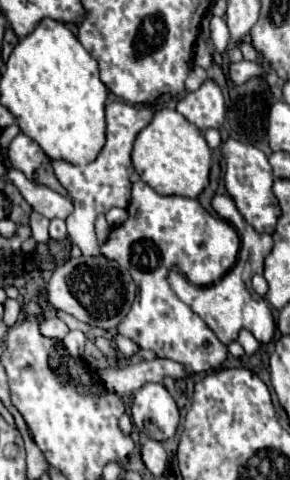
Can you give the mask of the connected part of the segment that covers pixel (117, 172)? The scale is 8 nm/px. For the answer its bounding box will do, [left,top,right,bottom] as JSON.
[52,101,152,255]

